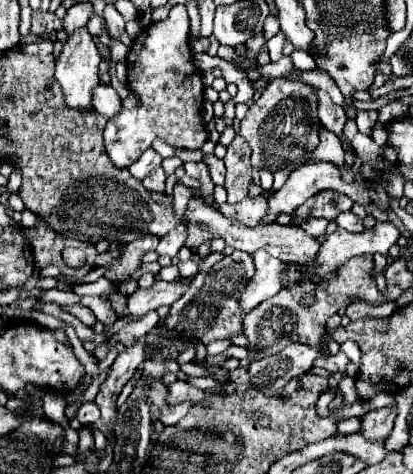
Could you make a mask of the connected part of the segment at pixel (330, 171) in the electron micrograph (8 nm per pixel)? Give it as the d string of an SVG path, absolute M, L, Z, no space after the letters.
M309 163L309 165L301 165L299 169L295 169L295 171L289 175L287 183L285 183L277 193L273 193L273 195L267 199L267 215L263 217L261 223L265 223L265 225L275 223L275 219L277 219L281 213L293 215L309 197L313 197L315 193L319 193L319 191L323 191L323 189L333 189L333 191L347 193L355 203L361 203L361 205L371 205L371 203L373 203L373 201L369 199L365 187L357 187L357 185L347 185L347 183L343 183L337 165L333 165L333 163Z

